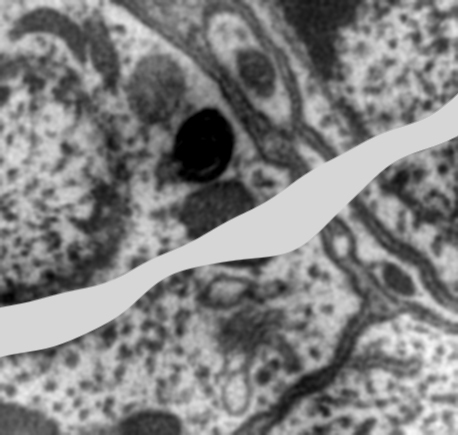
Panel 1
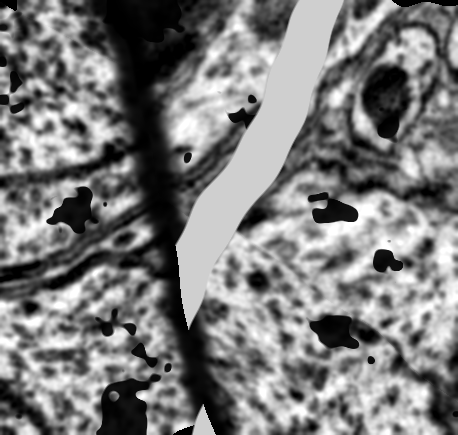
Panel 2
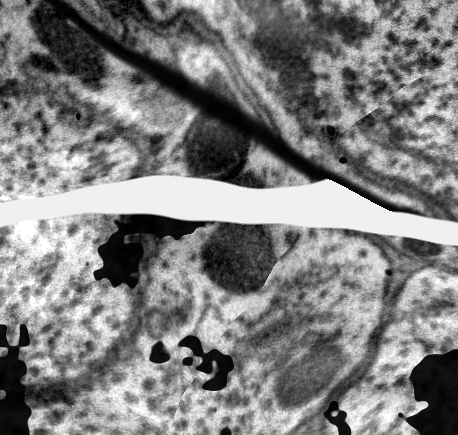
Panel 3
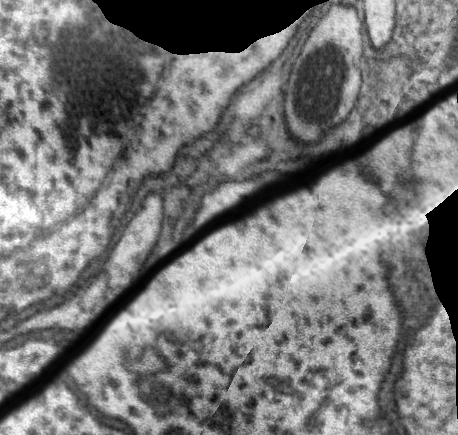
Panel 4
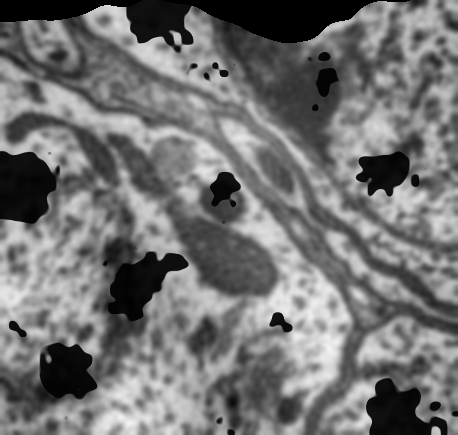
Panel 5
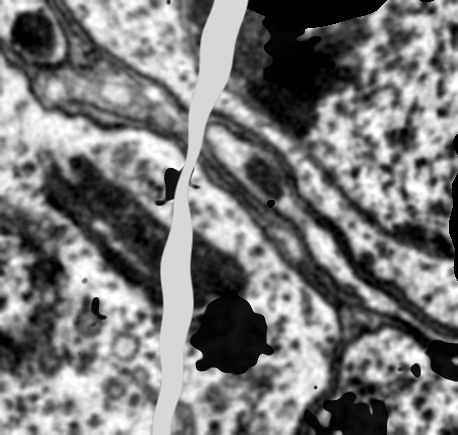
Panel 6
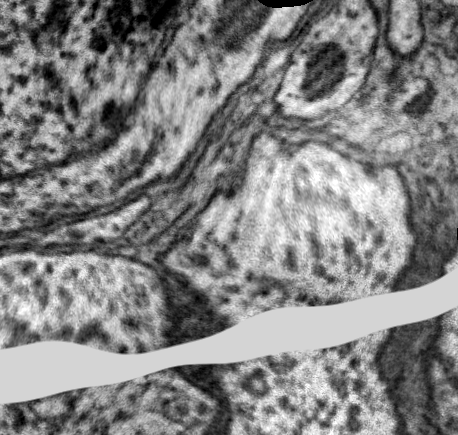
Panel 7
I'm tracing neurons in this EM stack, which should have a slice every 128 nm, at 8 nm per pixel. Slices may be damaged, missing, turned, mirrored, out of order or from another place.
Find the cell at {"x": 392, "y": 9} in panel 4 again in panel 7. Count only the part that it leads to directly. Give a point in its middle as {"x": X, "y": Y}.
{"x": 403, "y": 35}

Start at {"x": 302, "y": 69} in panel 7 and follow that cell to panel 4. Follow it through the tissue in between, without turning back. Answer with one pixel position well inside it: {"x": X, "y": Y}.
{"x": 327, "y": 75}

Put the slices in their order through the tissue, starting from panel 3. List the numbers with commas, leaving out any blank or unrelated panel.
3, 1, 5, 6, 4, 2, 7

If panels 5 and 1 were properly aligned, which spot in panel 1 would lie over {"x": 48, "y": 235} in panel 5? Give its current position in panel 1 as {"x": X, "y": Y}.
{"x": 14, "y": 147}

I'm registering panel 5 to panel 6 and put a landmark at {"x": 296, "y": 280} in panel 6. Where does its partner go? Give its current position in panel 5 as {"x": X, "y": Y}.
{"x": 310, "y": 278}

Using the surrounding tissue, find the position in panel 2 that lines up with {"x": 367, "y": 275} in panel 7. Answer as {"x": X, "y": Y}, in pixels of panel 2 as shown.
{"x": 419, "y": 312}

